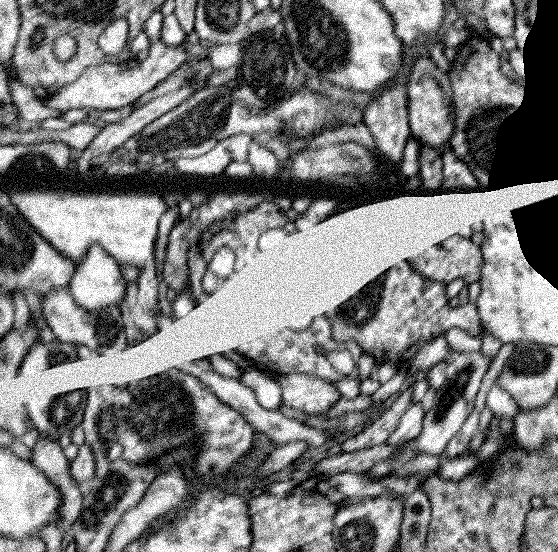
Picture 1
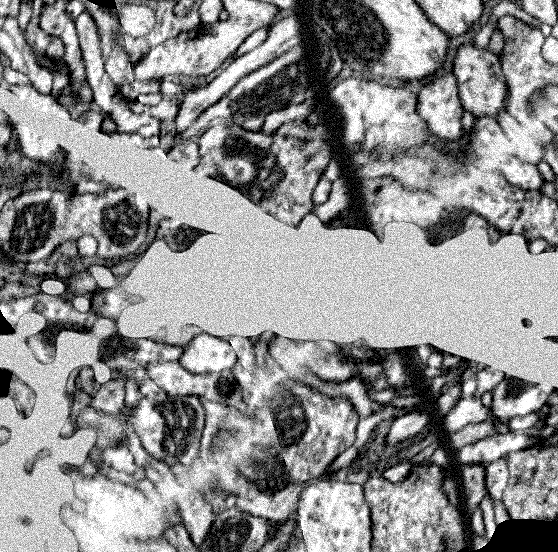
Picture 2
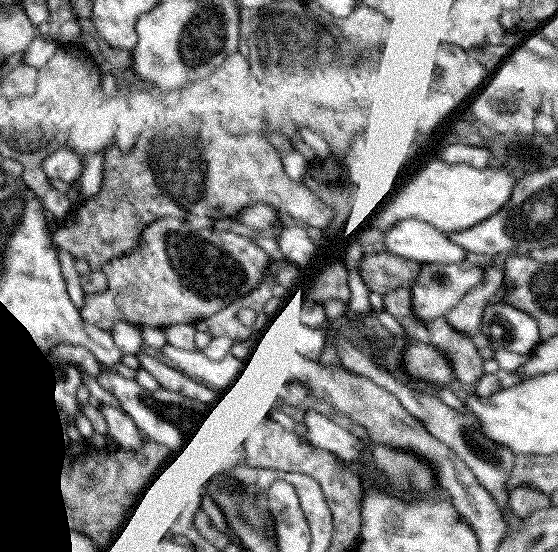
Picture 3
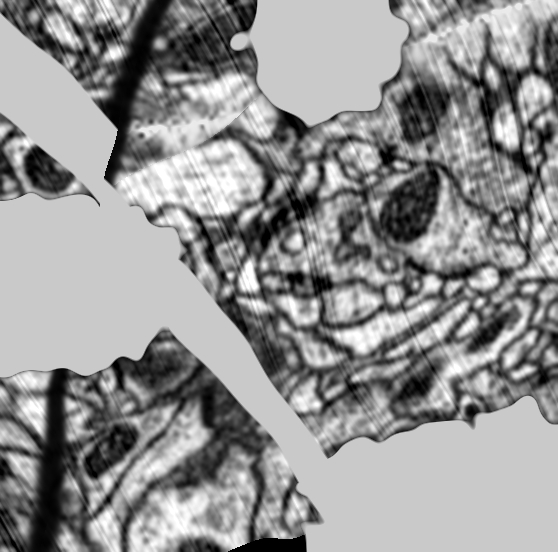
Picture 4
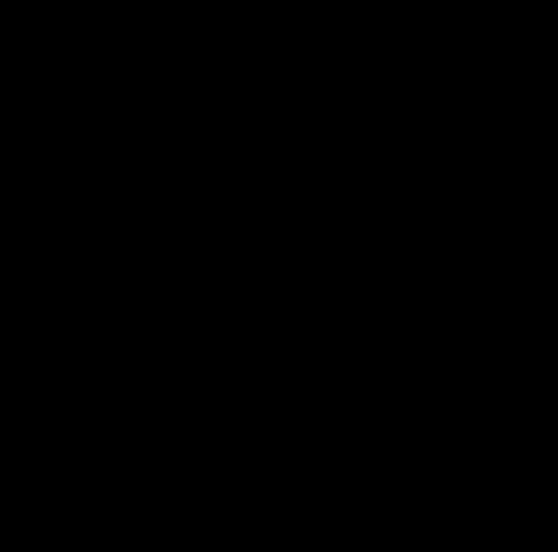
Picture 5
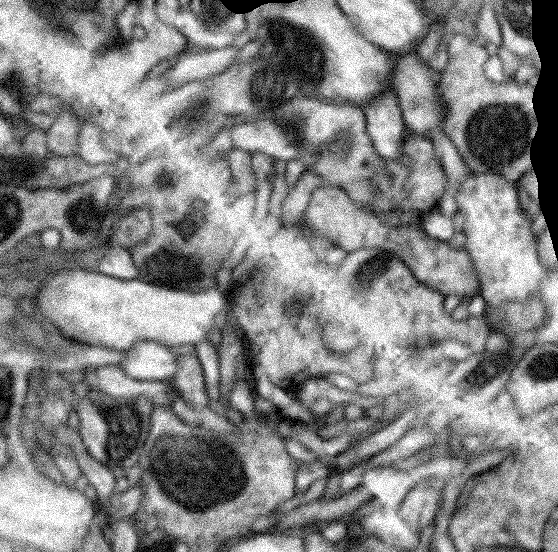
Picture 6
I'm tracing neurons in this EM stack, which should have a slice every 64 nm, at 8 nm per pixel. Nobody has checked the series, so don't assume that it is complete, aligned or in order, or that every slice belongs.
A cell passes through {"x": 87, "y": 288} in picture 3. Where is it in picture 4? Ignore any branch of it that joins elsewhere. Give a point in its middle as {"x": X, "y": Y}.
{"x": 501, "y": 233}

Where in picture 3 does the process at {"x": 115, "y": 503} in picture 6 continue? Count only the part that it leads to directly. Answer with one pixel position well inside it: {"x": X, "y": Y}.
{"x": 465, "y": 365}

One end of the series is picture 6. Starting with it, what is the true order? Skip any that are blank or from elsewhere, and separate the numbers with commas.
6, 2, 1, 4, 3

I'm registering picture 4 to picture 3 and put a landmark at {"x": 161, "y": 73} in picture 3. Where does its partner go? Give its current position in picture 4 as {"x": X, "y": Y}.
{"x": 433, "y": 16}

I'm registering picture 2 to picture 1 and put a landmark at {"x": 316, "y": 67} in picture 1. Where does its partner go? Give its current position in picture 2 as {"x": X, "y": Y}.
{"x": 363, "y": 64}

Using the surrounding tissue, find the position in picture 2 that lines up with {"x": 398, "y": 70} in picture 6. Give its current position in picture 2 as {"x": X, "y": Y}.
{"x": 451, "y": 50}

